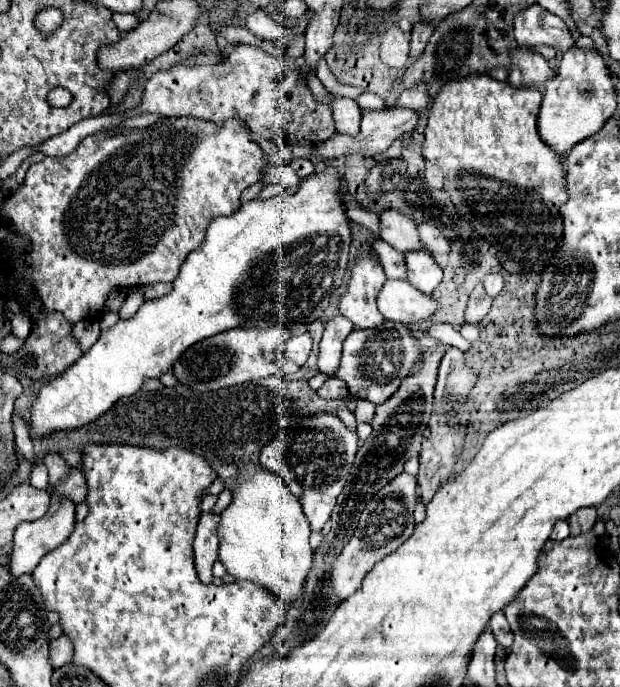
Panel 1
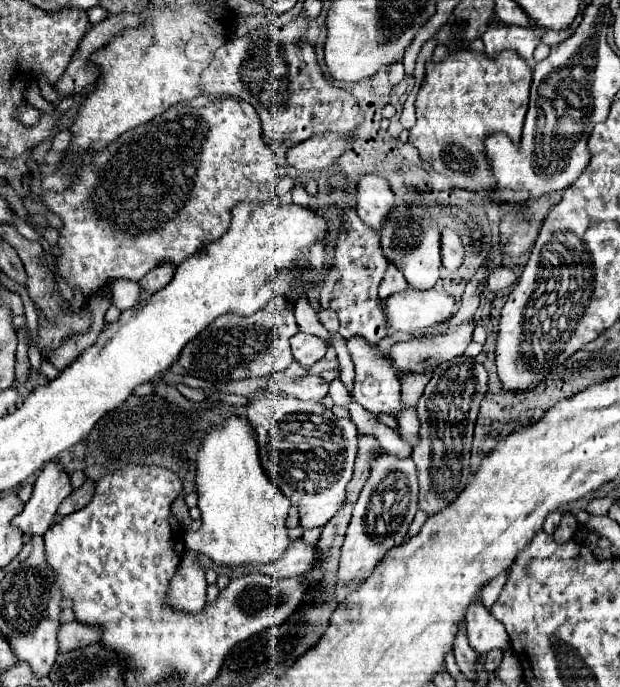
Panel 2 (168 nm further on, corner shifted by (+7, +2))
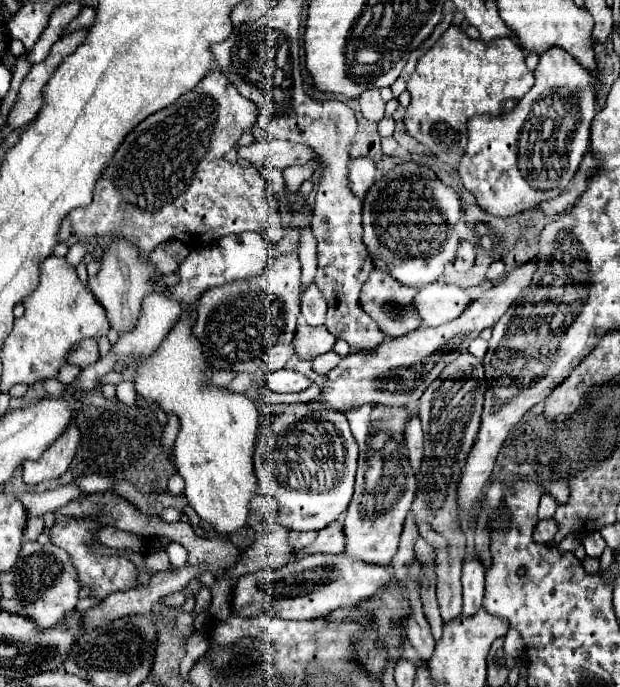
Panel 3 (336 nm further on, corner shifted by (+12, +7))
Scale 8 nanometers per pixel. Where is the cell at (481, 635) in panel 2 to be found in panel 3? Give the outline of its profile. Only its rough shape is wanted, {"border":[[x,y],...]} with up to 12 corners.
{"border":[[478,557],[464,559],[464,615],[474,615],[484,599],[486,569]]}

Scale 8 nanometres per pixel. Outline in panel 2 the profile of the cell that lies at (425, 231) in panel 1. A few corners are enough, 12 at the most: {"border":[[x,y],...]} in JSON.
{"border":[[441,230],[441,262],[455,270],[463,262],[463,242]]}

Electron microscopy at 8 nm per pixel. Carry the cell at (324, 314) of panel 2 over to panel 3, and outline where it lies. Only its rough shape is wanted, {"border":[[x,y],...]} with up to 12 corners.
{"border":[[316,283],[300,295],[308,325],[324,325],[328,301]]}

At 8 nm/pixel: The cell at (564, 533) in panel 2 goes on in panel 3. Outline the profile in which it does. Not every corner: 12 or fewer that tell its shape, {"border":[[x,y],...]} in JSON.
{"border":[[554,519],[538,521],[532,539],[550,543],[558,531]]}

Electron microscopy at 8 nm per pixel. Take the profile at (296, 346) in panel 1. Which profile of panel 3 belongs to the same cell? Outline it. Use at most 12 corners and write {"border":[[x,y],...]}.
{"border":[[302,325],[296,331],[296,357],[328,353],[336,337],[328,327]]}

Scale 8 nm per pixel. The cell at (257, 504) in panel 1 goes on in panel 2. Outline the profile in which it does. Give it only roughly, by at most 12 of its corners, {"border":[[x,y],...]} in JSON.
{"border":[[247,420],[197,454],[203,526],[189,550],[227,568],[275,562],[289,500],[259,464]]}

